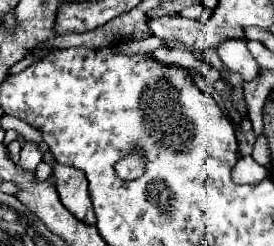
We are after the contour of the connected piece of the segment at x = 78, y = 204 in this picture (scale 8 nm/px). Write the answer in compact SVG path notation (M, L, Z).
M55 164L51 176L57 182L57 192L63 202L63 206L81 222L95 224L91 198L87 192L87 178L81 170L75 170L71 166Z

